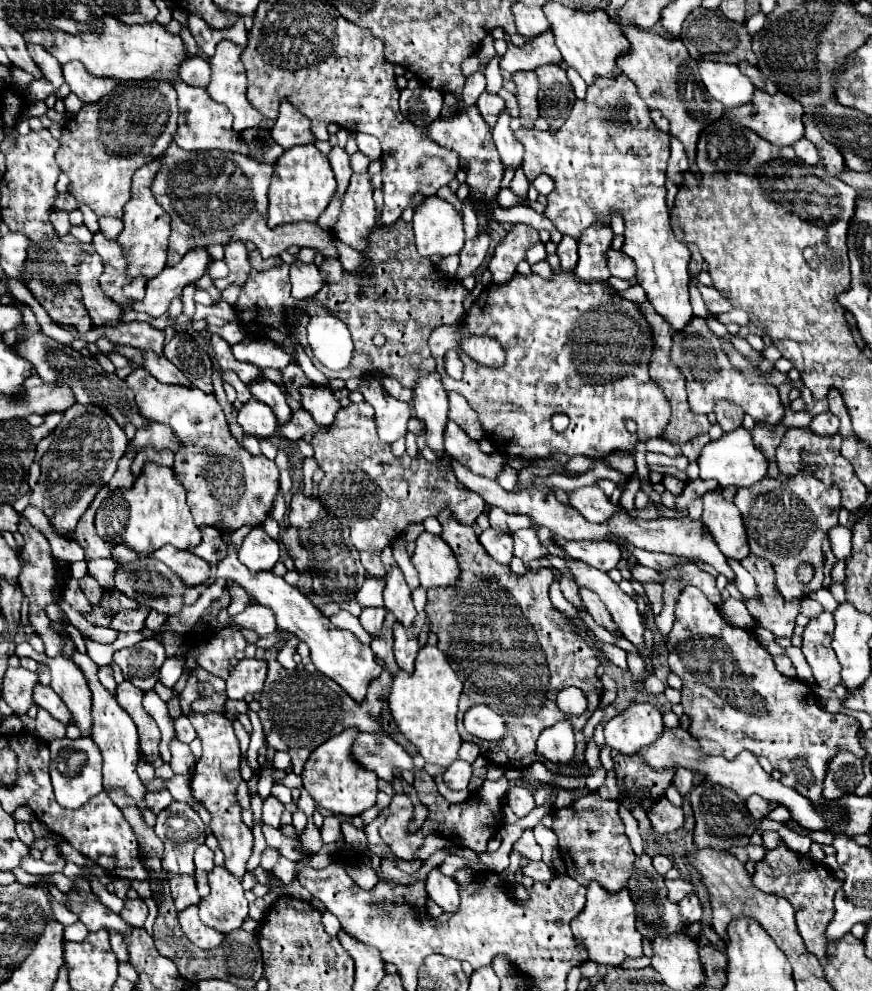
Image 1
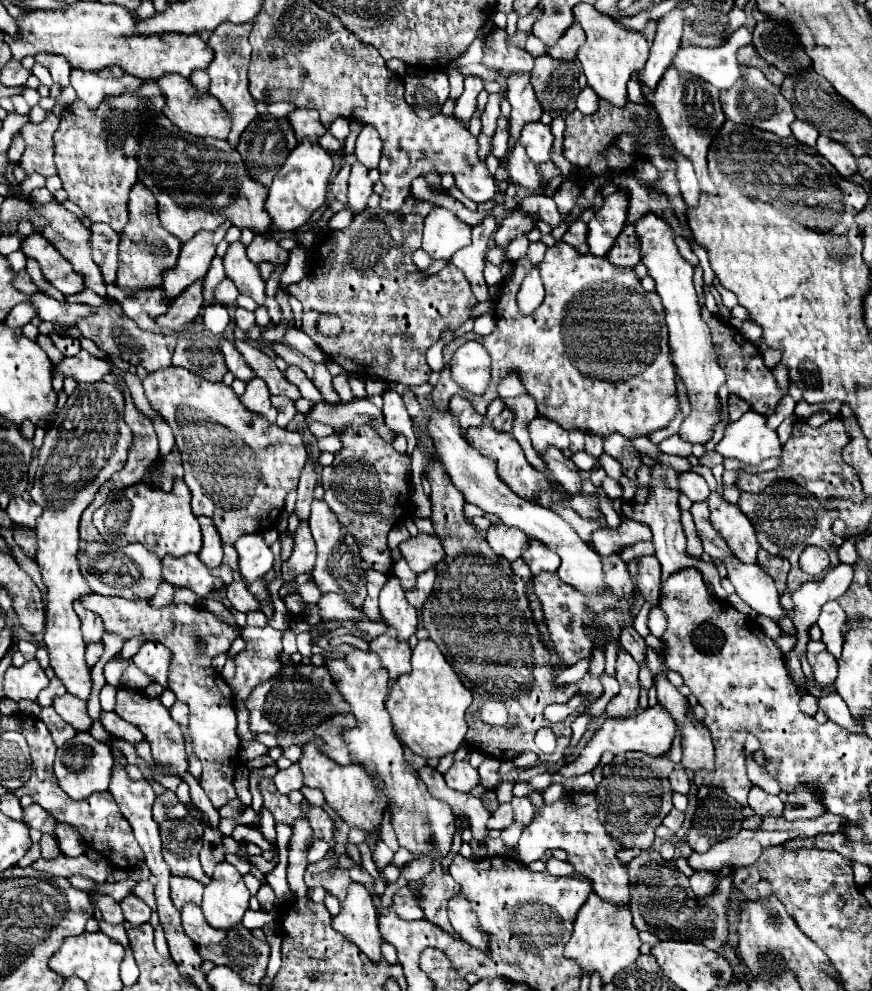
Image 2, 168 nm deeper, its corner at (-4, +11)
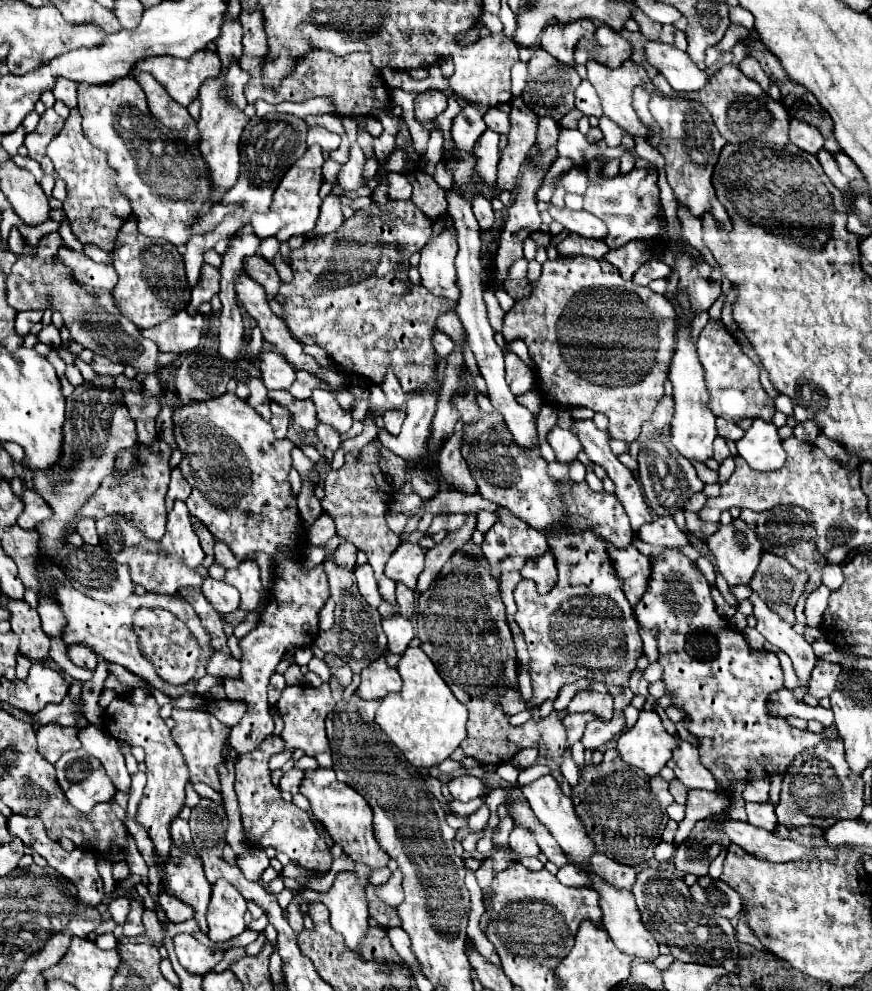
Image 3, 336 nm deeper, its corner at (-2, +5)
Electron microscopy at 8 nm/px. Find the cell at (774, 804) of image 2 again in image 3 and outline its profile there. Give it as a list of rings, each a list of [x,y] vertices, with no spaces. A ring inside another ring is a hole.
[[[749,802],[745,806],[745,810],[747,810],[749,824],[753,824],[757,828],[765,828],[765,830],[775,830],[777,818],[775,818],[775,806],[771,802],[761,802],[761,804]]]

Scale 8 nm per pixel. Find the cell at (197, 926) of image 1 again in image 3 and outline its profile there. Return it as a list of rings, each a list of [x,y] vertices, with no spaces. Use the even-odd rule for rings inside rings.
[[[177,934],[173,938],[175,944],[175,954],[179,964],[183,964],[183,968],[189,974],[207,974],[209,970],[213,970],[213,966],[217,962],[221,962],[223,952],[221,950],[213,950],[203,946],[199,940],[195,940],[191,934]]]

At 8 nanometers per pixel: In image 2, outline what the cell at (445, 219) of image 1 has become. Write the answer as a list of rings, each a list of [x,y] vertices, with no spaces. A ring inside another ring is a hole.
[[[443,206],[431,208],[425,218],[421,248],[429,252],[433,260],[449,260],[459,248],[467,244],[471,244],[471,226],[461,222],[451,210]]]

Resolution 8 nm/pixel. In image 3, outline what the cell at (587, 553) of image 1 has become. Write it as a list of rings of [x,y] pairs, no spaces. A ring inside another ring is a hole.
[[[661,516],[653,520],[651,524],[645,524],[639,530],[639,540],[651,546],[663,546],[663,548],[679,548],[691,544],[691,538],[685,530],[677,528],[675,520],[671,516]]]

